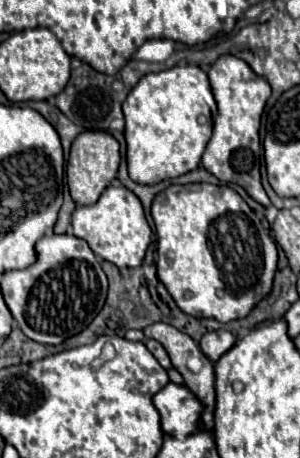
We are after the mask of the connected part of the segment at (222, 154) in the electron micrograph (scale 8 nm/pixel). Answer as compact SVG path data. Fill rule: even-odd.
M231 54L217 58L217 62L209 70L209 82L217 102L217 116L213 124L213 136L207 142L201 158L203 168L223 182L239 184L261 206L271 206L259 176L259 122L265 102L271 96L271 86L269 82L265 82L265 78L253 74L245 60Z

